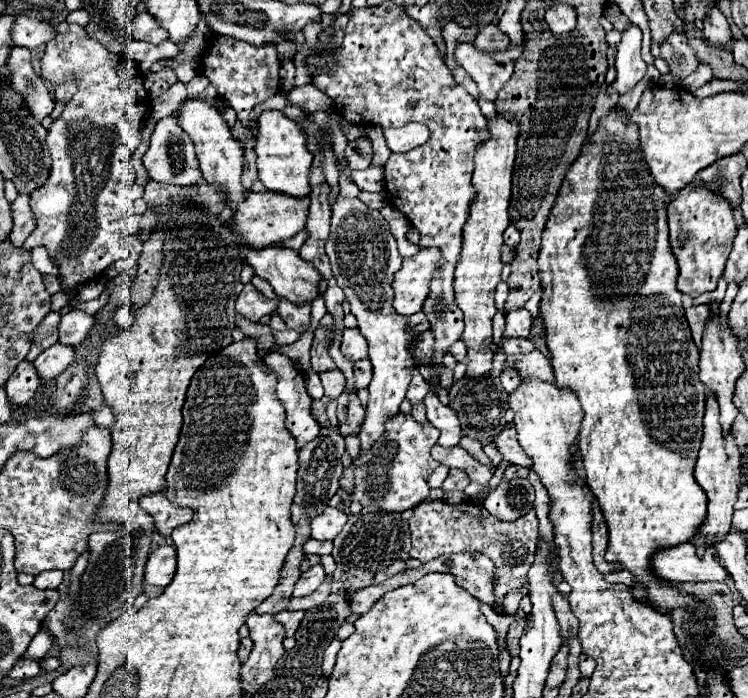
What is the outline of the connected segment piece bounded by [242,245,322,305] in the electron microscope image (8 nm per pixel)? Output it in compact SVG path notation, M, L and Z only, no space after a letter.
M242 245L246 261L254 267L256 275L266 279L272 289L276 291L278 297L286 297L288 301L302 305L302 303L312 303L318 297L318 283L320 283L320 273L316 271L316 267L308 261L304 261L296 251L286 251L286 247L282 245L272 245L266 249L252 249L248 245Z

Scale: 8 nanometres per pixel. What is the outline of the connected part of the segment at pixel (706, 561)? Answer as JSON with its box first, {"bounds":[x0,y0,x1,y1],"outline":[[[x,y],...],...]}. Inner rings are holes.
{"bounds":[652,543,730,583],"outline":[[[682,543],[678,547],[672,549],[664,549],[658,551],[652,559],[652,569],[658,577],[666,579],[666,581],[674,581],[674,583],[686,583],[686,581],[728,581],[730,575],[728,571],[714,559],[714,551],[712,547],[706,547],[702,559],[696,555],[696,547],[692,547],[692,543]]]}

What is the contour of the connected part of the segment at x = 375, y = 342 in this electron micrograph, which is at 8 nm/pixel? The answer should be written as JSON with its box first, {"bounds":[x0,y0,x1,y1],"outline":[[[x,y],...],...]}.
{"bounds":[326,197,418,449],"outline":[[[340,197],[332,207],[332,229],[326,241],[326,253],[336,281],[350,301],[352,315],[358,319],[358,329],[368,341],[368,353],[374,367],[374,377],[368,387],[368,411],[360,427],[362,449],[368,449],[384,433],[384,423],[392,415],[400,413],[400,403],[406,397],[412,371],[418,369],[410,351],[416,339],[416,333],[408,331],[410,317],[396,313],[392,307],[392,279],[402,267],[402,257],[398,253],[390,225],[380,215],[380,211],[366,207],[360,199]]]}

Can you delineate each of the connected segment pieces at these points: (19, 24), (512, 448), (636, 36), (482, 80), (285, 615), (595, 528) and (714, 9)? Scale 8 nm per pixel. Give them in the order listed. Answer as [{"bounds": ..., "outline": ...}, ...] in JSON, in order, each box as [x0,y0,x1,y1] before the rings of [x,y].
[{"bounds":[12,15,56,49],"outline":[[[16,15],[16,23],[12,27],[12,39],[16,45],[36,49],[40,45],[46,45],[56,37],[54,27],[46,21],[40,21],[36,17]]]},{"bounds":[496,427,532,467],"outline":[[[506,427],[496,437],[496,449],[502,453],[502,457],[508,463],[522,465],[522,467],[532,467],[532,459],[528,459],[528,455],[524,455],[524,449],[520,447],[520,443],[516,439],[516,429],[514,427]]]},{"bounds":[606,25,646,95],"outline":[[[630,25],[622,33],[622,41],[618,43],[618,53],[616,53],[616,79],[606,87],[608,95],[618,93],[626,95],[636,87],[636,83],[646,75],[646,63],[640,57],[640,43],[642,43],[642,33],[636,25]]]},{"bounds":[456,43,522,101],"outline":[[[462,43],[456,47],[456,61],[476,81],[480,93],[488,101],[498,99],[498,91],[514,73],[514,61],[522,55],[522,47],[508,47],[502,53],[484,53],[474,45]]]},{"bounds":[276,609,304,637],"outline":[[[284,609],[276,615],[276,621],[280,621],[286,629],[286,637],[294,637],[300,621],[304,617],[304,611],[290,611],[290,609]]]},{"bounds":[592,499,618,573],"outline":[[[596,499],[592,503],[592,545],[594,545],[594,563],[596,563],[596,569],[600,573],[616,571],[618,569],[616,565],[604,561],[604,553],[606,553],[606,547],[608,547],[608,529],[606,529],[606,521],[602,517],[602,511],[600,511],[598,503],[596,503]]]},{"bounds":[702,5,732,47],"outline":[[[706,5],[706,17],[702,21],[704,21],[704,37],[710,43],[724,47],[730,41],[732,33],[728,27],[728,19],[724,17],[718,5]]]}]

